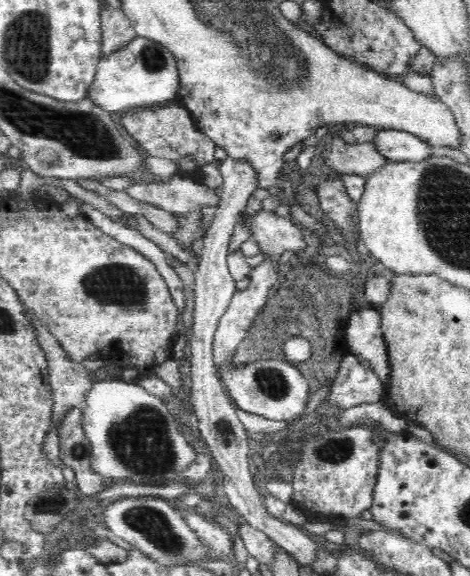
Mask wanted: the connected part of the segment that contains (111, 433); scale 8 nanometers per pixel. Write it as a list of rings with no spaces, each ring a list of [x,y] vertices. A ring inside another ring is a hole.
[[[107,378],[106,380],[95,382],[91,386],[91,389],[88,390],[88,395],[82,405],[82,415],[84,433],[86,434],[87,440],[91,442],[91,453],[93,453],[90,465],[96,473],[102,474],[104,477],[109,477],[113,479],[114,482],[120,481],[133,483],[135,485],[157,486],[172,484],[175,482],[175,477],[177,477],[181,471],[185,471],[185,469],[187,469],[187,467],[195,461],[195,457],[197,457],[195,448],[193,448],[193,445],[188,444],[188,442],[184,440],[183,433],[179,430],[179,425],[176,425],[175,417],[173,417],[171,412],[169,413],[169,409],[167,409],[167,405],[164,403],[163,399],[155,397],[155,395],[151,395],[151,393],[147,393],[145,388],[137,383],[124,382],[120,379],[117,380],[114,378]]]

